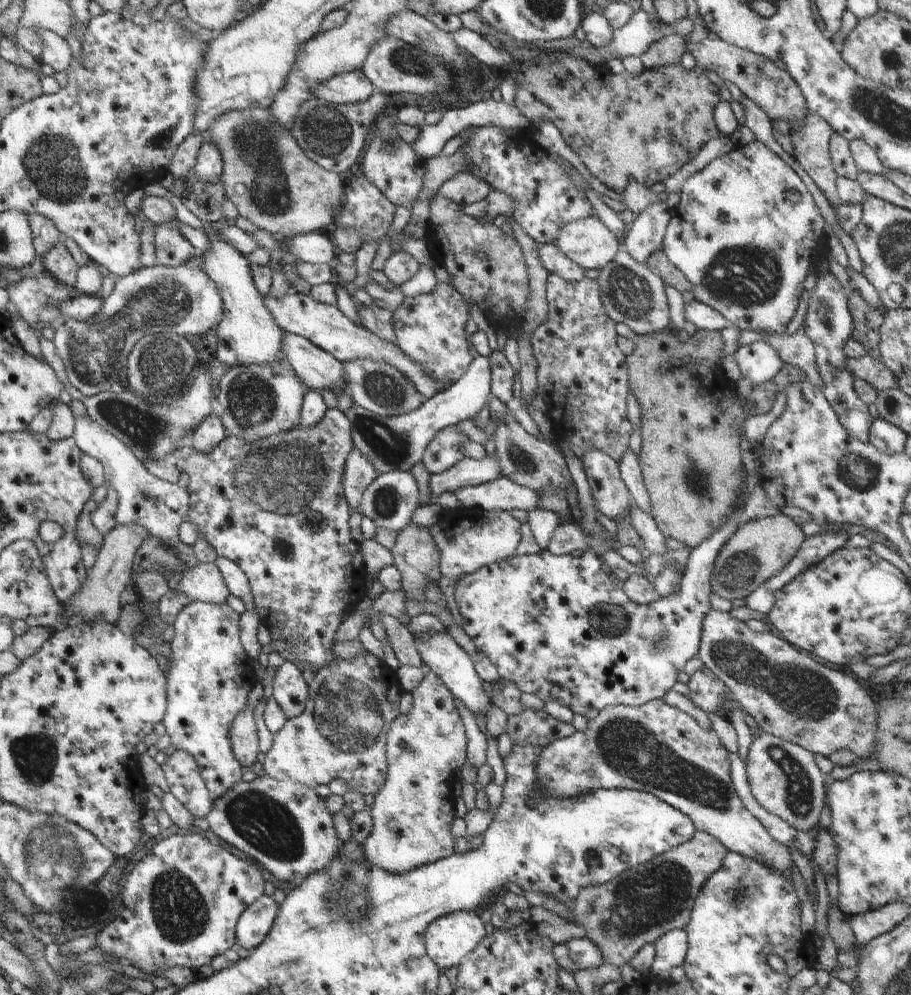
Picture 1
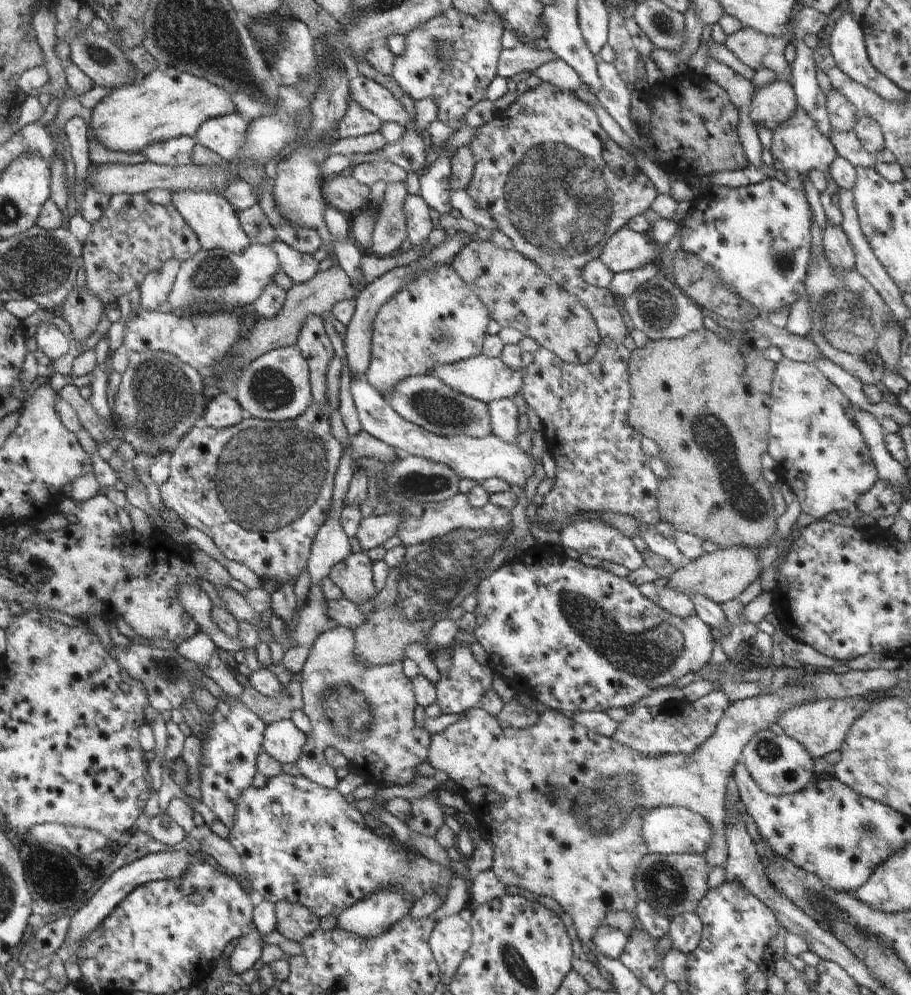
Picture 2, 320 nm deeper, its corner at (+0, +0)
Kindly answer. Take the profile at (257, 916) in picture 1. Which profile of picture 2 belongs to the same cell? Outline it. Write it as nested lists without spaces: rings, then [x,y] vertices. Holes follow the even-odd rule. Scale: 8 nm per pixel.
[[[254,928],[247,935],[238,940],[238,945],[229,956],[229,969],[238,975],[250,970],[258,958],[262,956],[261,934]]]

